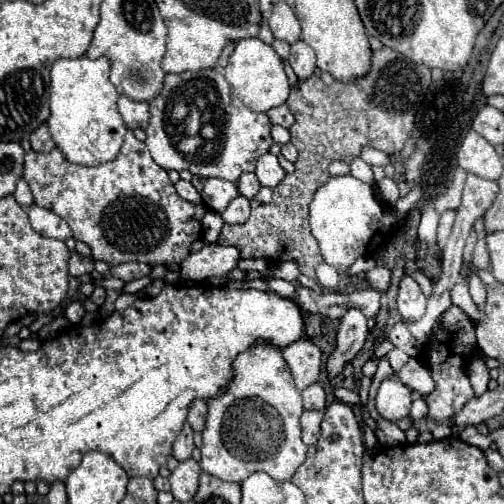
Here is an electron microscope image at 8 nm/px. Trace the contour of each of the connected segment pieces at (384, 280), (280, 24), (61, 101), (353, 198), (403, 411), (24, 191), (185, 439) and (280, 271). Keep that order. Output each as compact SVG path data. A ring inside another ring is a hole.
M374 267L372 271L368 271L364 275L366 283L372 287L372 289L378 289L378 291L386 291L388 289L388 283L390 283L390 271L384 269L384 267Z
M278 1L268 17L268 25L276 39L296 43L300 39L300 21L292 13L286 1Z
M106 57L56 59L50 73L50 117L46 124L56 147L70 163L102 165L112 161L118 155L128 129L116 107L118 93L108 79L110 61Z
M338 175L320 185L310 203L310 231L320 245L324 261L340 275L346 275L358 257L373 257L376 249L380 250L383 242L394 235L393 228L383 232L390 225L394 225L394 215L378 203L374 187L352 175Z
M384 379L380 383L378 395L376 395L376 409L384 419L392 423L406 419L410 413L410 403L412 403L410 389L400 381Z
M20 179L18 183L16 183L16 191L14 191L14 197L16 197L16 201L22 205L22 207L30 207L34 201L32 201L32 193L30 193L30 187L26 185L26 181L24 179Z
M186 423L184 425L184 429L182 429L182 433L176 437L176 441L174 441L174 457L178 459L178 461L184 461L184 459L188 459L190 455L192 455L192 449L194 449L194 441L192 441L192 427Z
M286 261L286 263L282 263L282 265L278 265L274 271L272 271L272 279L284 279L284 281L290 281L290 283L294 283L296 279L298 279L298 275L300 275L300 271L298 271L298 265L296 263L292 263L292 261Z

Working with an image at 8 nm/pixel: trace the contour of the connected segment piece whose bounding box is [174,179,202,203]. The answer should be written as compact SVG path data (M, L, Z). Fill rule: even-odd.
M180 179L176 185L176 191L178 191L178 195L182 197L182 199L186 199L186 201L200 201L202 203L202 197L200 197L200 193L192 187L192 183L190 181L184 181L184 179Z

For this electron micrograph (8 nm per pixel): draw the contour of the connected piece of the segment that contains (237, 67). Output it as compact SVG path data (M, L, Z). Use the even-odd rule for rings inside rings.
M260 39L236 41L236 47L224 69L224 77L230 83L230 87L234 89L234 93L244 101L244 105L258 113L266 113L272 107L286 103L288 93L290 93L288 77L284 71L284 61L278 57L278 53L272 49L272 45L266 45Z

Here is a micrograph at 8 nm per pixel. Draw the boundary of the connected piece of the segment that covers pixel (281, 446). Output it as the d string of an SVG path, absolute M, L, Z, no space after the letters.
M256 341L250 349L240 353L232 363L232 381L228 381L226 389L206 401L208 415L202 431L202 459L200 467L204 473L210 473L222 481L242 483L254 471L264 471L276 481L288 481L296 469L304 463L308 447L300 439L300 417L302 417L302 397L294 385L288 363L282 355L282 349L268 343Z

